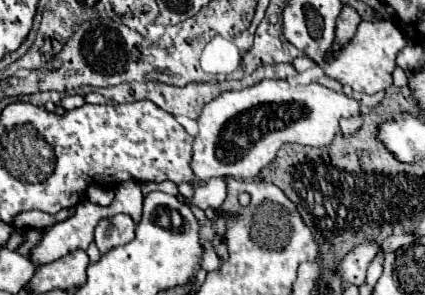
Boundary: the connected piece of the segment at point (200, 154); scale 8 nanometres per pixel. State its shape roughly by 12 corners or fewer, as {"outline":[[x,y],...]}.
{"outline":[[266,79],[198,117],[196,179],[252,179],[286,143],[326,147],[360,103]]}

